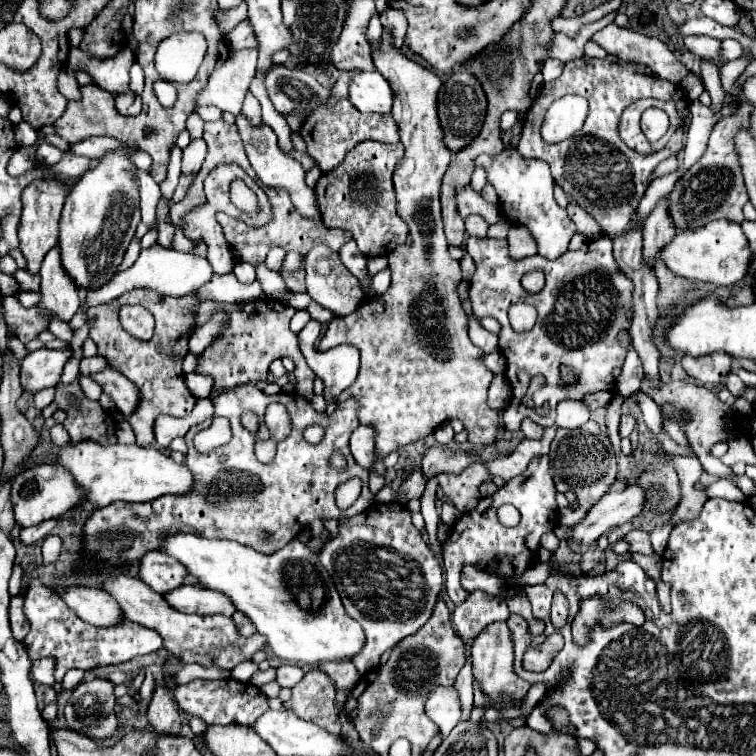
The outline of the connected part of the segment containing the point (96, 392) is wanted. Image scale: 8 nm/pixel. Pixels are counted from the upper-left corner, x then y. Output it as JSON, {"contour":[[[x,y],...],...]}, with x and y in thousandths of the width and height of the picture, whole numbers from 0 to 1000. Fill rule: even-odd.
{"contour":[[[106,497],[106,511],[111,516],[111,521],[119,526],[119,529],[130,529],[135,524],[135,511],[122,503],[119,497]]]}

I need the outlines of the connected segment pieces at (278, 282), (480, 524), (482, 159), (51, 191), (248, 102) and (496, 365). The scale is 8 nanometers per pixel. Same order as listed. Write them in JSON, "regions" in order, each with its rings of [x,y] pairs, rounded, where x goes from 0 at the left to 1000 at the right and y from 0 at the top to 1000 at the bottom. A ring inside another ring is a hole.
{"regions":[[[[349,349],[339,352],[339,365],[341,370],[347,373],[349,378],[349,386],[354,394],[362,394],[362,397],[376,397],[381,389],[384,389],[384,381],[378,378],[376,368],[360,357],[354,357]]],[[[709,603],[698,614],[696,622],[698,622],[696,627],[680,630],[664,646],[659,646],[648,659],[638,659],[630,672],[611,680],[611,685],[595,698],[593,714],[585,720],[587,746],[590,746],[587,778],[590,778],[590,788],[601,796],[601,802],[608,802],[622,786],[608,772],[608,759],[611,759],[614,746],[624,746],[624,749],[638,754],[638,749],[643,751],[643,741],[648,741],[648,743],[653,743],[653,759],[661,762],[664,767],[672,762],[675,765],[690,762],[698,754],[701,743],[706,741],[706,735],[714,725],[717,706],[730,702],[737,693],[735,659],[733,659],[735,646],[733,646],[733,636],[728,624],[726,603]],[[643,661],[648,661],[651,667],[643,675],[638,675],[638,667]],[[664,667],[677,667],[685,672],[685,677],[690,683],[685,696],[669,698],[659,690],[656,675]]],[[[667,198],[659,206],[632,206],[632,220],[643,222],[646,241],[656,249],[669,288],[677,296],[685,294],[701,304],[709,317],[712,336],[725,344],[743,339],[751,331],[751,320],[759,312],[762,300],[749,278],[743,278],[730,259],[733,238],[725,217],[717,212],[696,212],[680,198]]],[[[63,235],[63,238],[48,238],[37,246],[34,254],[29,254],[29,291],[24,302],[24,315],[26,315],[26,331],[32,341],[37,344],[37,357],[50,360],[53,349],[61,339],[61,333],[74,325],[77,320],[77,294],[79,294],[79,280],[85,272],[85,265],[90,259],[93,246],[85,238],[77,235]]],[[[328,122],[325,130],[323,130],[320,151],[323,151],[325,156],[333,156],[333,159],[341,159],[341,156],[344,156],[344,135],[339,132],[339,127],[336,127],[333,122]]],[[[651,466],[651,468],[640,468],[638,479],[653,492],[653,495],[664,495],[669,487],[669,474],[661,466]]]]}

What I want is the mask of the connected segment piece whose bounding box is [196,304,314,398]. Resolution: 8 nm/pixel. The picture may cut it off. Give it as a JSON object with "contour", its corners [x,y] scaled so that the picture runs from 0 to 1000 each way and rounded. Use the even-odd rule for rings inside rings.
{"contour":[[[288,402],[286,407],[259,407],[259,434],[270,431],[288,410],[296,410],[302,415],[302,426],[296,439],[265,468],[262,474],[262,484],[259,492],[262,495],[278,495],[278,500],[283,500],[283,516],[299,516],[299,513],[310,513],[317,508],[328,508],[328,505],[347,505],[352,503],[354,495],[354,484],[360,476],[365,474],[386,474],[392,481],[392,503],[394,503],[394,521],[399,521],[402,526],[413,526],[413,505],[415,505],[415,492],[407,487],[397,458],[394,458],[394,447],[392,442],[384,437],[384,421],[392,413],[386,405],[373,402],[373,413],[357,407],[352,402],[352,407],[347,410],[333,410],[331,415],[323,413],[320,402]]]}

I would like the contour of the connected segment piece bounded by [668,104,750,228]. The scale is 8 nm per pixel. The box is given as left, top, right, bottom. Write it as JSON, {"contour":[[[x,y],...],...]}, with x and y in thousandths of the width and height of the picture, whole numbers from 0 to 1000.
{"contour":[[[984,138],[971,156],[968,153],[955,156],[942,172],[937,198],[931,201],[931,206],[894,241],[884,265],[886,265],[886,280],[892,288],[892,296],[897,302],[923,302],[950,288],[960,288],[976,296],[984,291],[981,272],[989,267],[989,254],[981,238],[981,228],[979,228],[976,206],[971,201],[968,183],[976,169],[981,167],[989,169],[989,151],[992,151],[992,140]]]}

